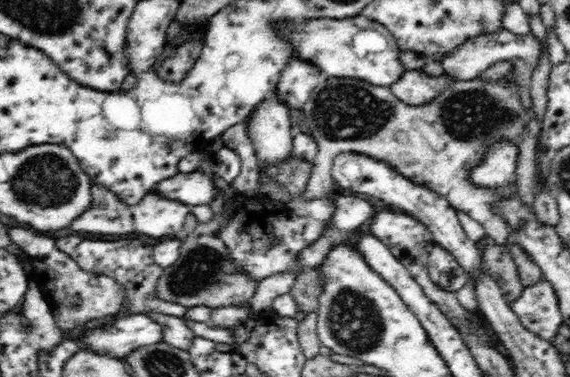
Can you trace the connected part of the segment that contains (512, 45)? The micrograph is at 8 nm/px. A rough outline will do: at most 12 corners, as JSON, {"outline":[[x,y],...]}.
{"outline":[[508,29],[464,43],[441,64],[456,82],[493,64],[540,58],[532,33]]}

